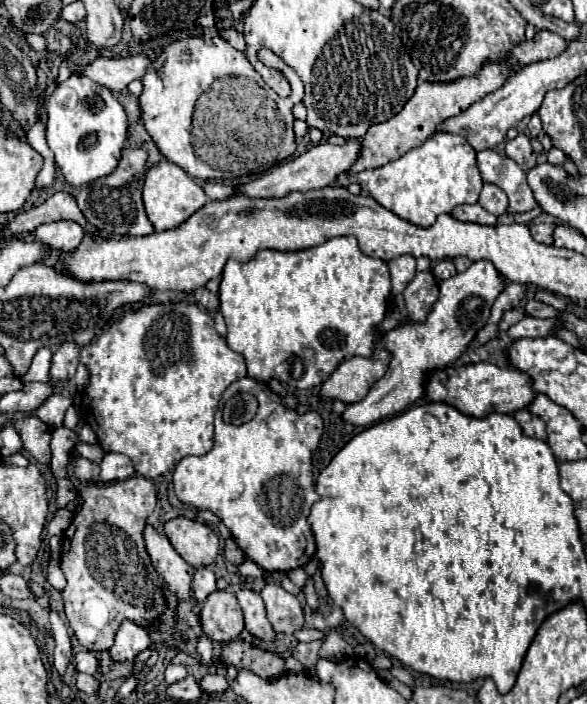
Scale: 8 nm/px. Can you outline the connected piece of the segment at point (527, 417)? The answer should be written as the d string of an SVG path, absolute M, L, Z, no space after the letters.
M522 409L522 411L514 413L514 419L520 423L520 427L524 429L524 433L528 437L536 437L536 439L546 441L546 437L548 437L546 435L546 423L540 417L532 415L528 409Z

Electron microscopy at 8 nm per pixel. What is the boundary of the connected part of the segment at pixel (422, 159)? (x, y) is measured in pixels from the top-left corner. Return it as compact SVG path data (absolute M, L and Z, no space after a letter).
M440 131L400 159L372 171L362 171L356 179L362 191L372 195L378 203L382 203L382 207L394 211L394 215L414 223L416 227L432 227L438 215L452 213L456 205L476 203L482 189L474 149L464 137Z

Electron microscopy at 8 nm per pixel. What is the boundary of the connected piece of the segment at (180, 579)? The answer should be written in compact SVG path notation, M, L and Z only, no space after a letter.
M150 523L144 527L144 541L154 569L180 599L188 599L194 569L174 551L168 537L160 535Z

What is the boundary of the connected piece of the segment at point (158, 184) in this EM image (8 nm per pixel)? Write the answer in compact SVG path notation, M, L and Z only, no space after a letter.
M162 159L158 165L148 169L142 197L144 197L144 207L148 213L148 219L152 221L156 231L168 231L168 229L180 227L190 215L194 215L200 207L204 207L208 203L204 189L182 167L166 161L166 159Z

